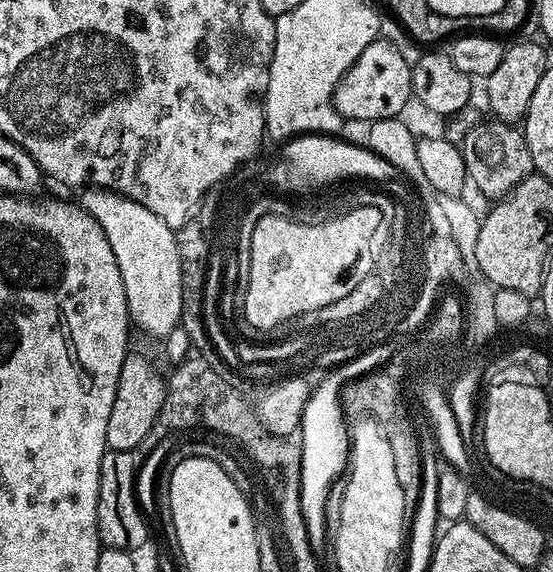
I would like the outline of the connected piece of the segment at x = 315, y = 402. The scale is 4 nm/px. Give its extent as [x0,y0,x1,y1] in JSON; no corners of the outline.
[299,343,392,549]

